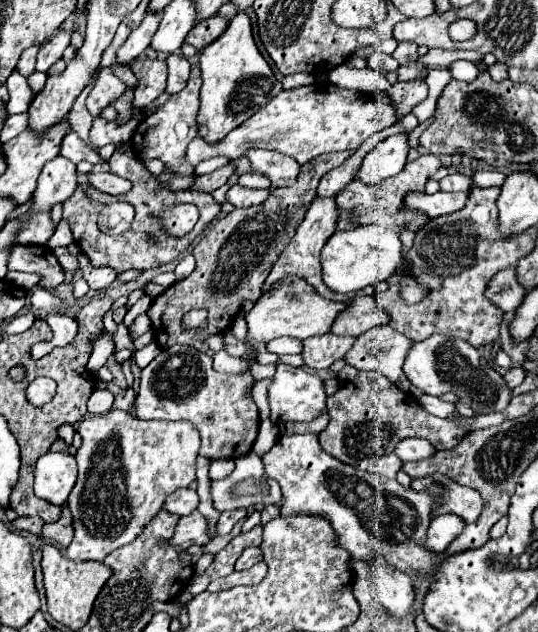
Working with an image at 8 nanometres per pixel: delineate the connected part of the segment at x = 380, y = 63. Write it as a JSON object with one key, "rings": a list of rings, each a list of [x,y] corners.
{"rings":[[[375,51],[373,55],[369,55],[367,57],[367,65],[371,67],[371,69],[375,69],[375,71],[395,71],[397,67],[399,67],[399,63],[391,57],[391,55],[385,55],[385,53],[381,53],[381,51]]]}

